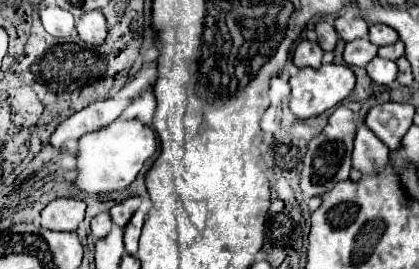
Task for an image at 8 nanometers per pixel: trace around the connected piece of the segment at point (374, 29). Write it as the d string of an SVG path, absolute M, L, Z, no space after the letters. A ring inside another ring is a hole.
M376 23L376 25L370 25L370 33L368 33L368 39L382 47L382 45L392 45L394 41L398 41L398 33L388 27L388 25L382 25L382 23Z

